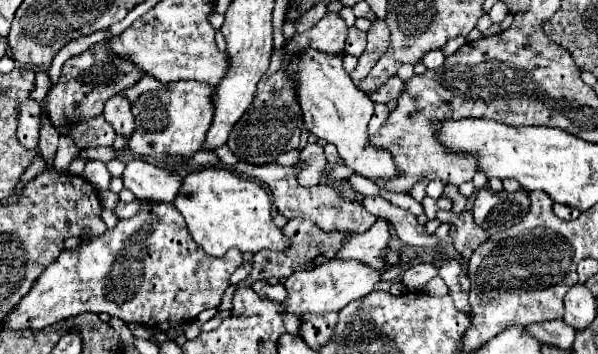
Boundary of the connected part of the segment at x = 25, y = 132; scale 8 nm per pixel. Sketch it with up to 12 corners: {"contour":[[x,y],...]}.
{"contour":[[26,100],[18,116],[18,140],[38,148],[40,104]]}

